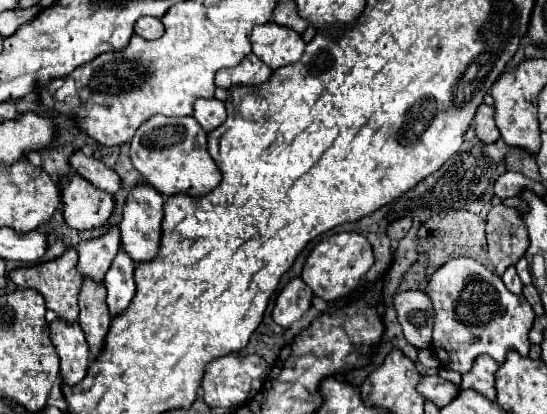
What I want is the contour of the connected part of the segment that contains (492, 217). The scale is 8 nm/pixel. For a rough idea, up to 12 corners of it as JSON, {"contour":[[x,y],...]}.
{"contour":[[489,210],[489,258],[503,276],[525,256],[527,230],[517,210]]}

